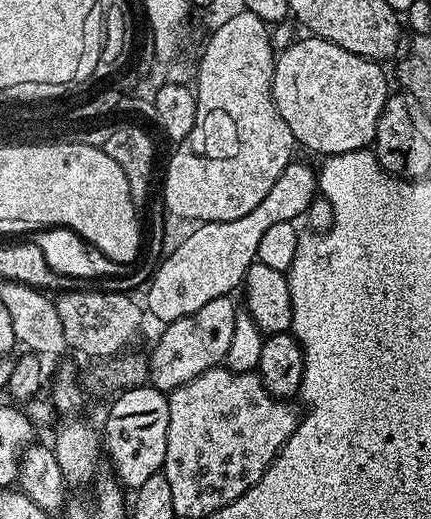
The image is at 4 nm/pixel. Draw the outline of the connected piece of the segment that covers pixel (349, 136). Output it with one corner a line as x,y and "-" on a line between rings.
304,37
291,43
282,54
280,51
273,63
275,108
279,108
279,116
287,120
287,128
291,128
294,143
324,156
372,147
383,104
391,93
382,67
372,58
364,58
355,52
347,52
347,48
339,48
339,44
331,44
322,38

